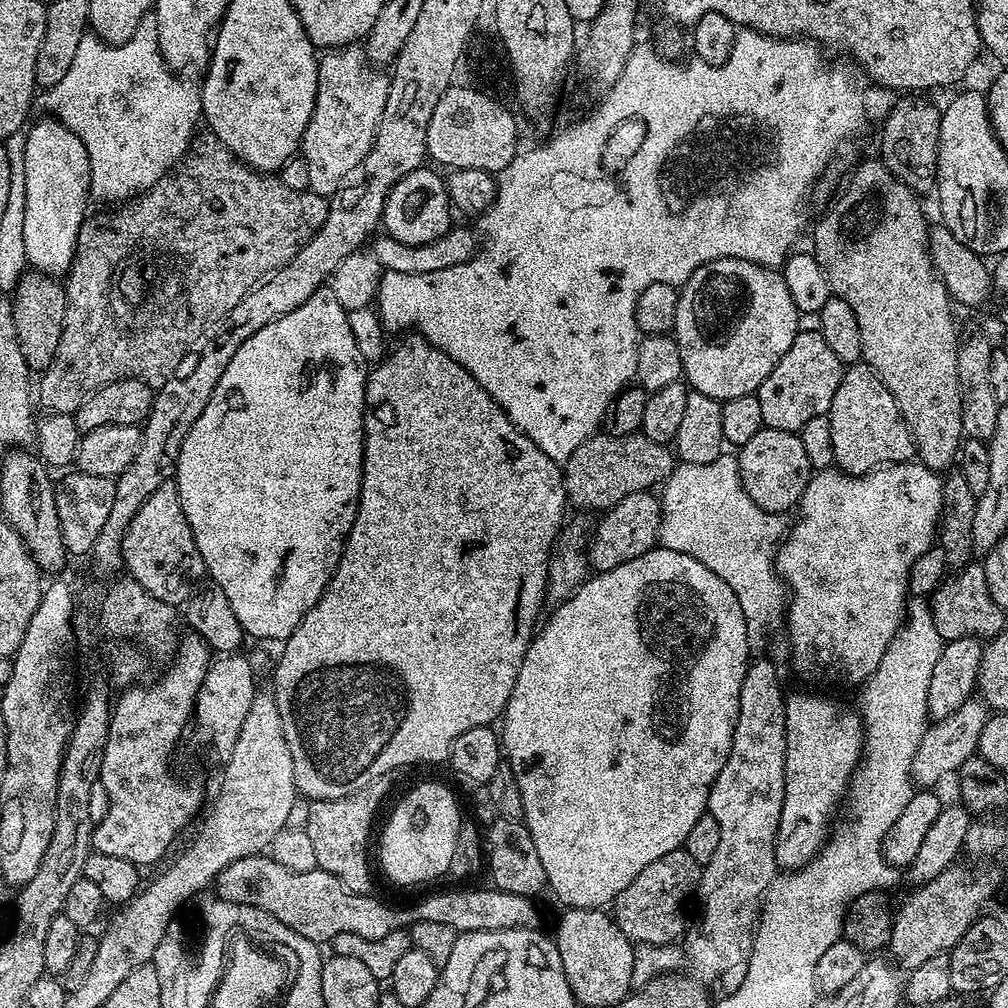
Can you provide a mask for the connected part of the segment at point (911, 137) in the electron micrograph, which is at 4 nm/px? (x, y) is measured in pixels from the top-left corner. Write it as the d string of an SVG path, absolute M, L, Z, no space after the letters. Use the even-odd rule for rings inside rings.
M916 94L905 95L905 100L900 100L892 108L892 113L884 120L884 125L880 128L880 152L878 159L883 162L910 190L917 196L924 198L926 194L935 193L936 191L936 171L938 170L938 134L940 133L940 113L939 107L935 108L928 100L919 100L921 97Z

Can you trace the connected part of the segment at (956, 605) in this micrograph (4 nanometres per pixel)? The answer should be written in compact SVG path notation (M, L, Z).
M980 562L953 571L932 593L930 607L934 626L946 642L967 636L991 638L1006 627L1005 609L1000 608L994 598L990 598L990 590L986 590L986 570Z

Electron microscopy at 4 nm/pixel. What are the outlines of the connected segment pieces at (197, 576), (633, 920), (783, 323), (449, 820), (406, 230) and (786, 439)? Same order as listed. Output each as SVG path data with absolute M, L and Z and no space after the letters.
M175 479L162 482L162 486L142 502L142 510L134 514L124 535L122 554L127 575L138 581L151 596L173 606L183 605L193 591L192 583L205 579L202 554L198 554L190 522L186 522Z
M675 848L670 854L662 854L658 862L650 862L650 866L646 866L646 870L642 870L642 874L638 874L638 878L634 878L634 882L630 882L630 886L626 886L626 890L622 890L622 894L615 898L614 919L622 934L626 934L626 938L632 941L633 945L671 944L679 941L686 927L684 903L687 900L689 903L690 897L695 893L696 883L700 881L701 867L702 865L694 858L690 858L690 854L683 848Z
M711 260L690 274L679 294L674 339L682 358L682 376L687 387L721 402L759 392L770 370L774 370L782 354L790 350L790 342L794 342L801 327L802 313L794 306L783 275L775 268L762 267L749 260Z
M420 784L396 804L384 829L379 829L380 868L396 884L428 884L447 873L462 817L456 796L444 784Z
M422 166L406 174L406 178L398 181L386 198L382 228L398 242L407 244L434 242L434 238L442 238L442 234L446 234L448 229L453 227L451 213L453 214L454 207L449 199L445 177L443 175L440 177L435 172L437 171L435 167L432 167L433 169L428 167Z
M762 427L750 442L739 445L740 481L746 494L762 510L788 514L799 505L806 486L812 480L814 469L799 435L786 430Z

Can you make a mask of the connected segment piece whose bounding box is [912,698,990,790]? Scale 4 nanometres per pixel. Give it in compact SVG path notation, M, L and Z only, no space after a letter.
M973 698L962 702L954 714L946 718L929 723L924 730L924 740L912 756L912 783L924 790L932 790L939 780L944 780L948 775L959 773L962 762L966 758L977 755L976 746L982 734L982 726L986 726L990 709L983 700Z

